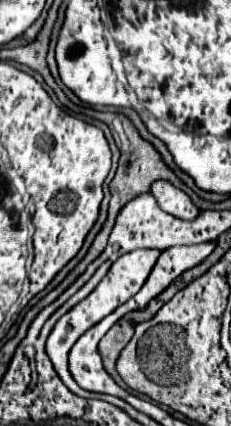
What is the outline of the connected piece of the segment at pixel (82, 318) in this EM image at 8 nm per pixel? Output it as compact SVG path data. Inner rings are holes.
M132 250L124 256L120 256L108 270L108 274L100 280L100 284L82 300L78 302L74 308L70 308L58 322L56 326L52 328L48 340L46 340L46 354L50 356L52 364L54 364L54 370L58 372L60 380L78 396L82 398L98 398L98 396L104 396L104 394L96 394L96 392L86 392L82 390L76 380L72 378L70 370L68 370L68 360L66 360L66 342L76 342L90 326L94 326L96 322L100 322L104 316L108 316L112 310L116 310L116 306L124 304L130 296L134 296L142 284L146 282L148 278L148 272L152 270L152 266L156 264L156 258L158 258L160 250Z

